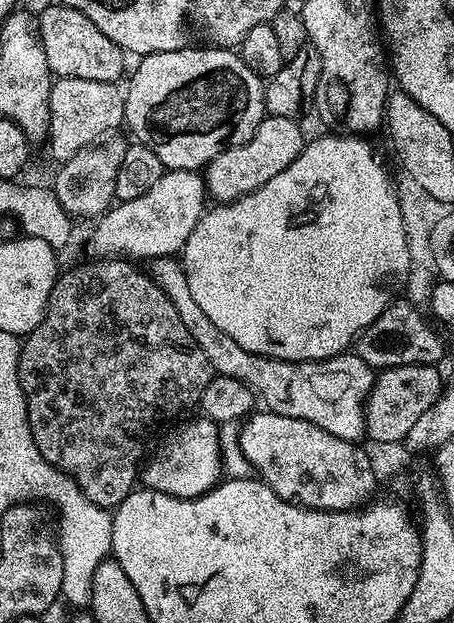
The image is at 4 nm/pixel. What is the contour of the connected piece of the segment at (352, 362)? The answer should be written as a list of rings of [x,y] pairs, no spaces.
[[[163,256],[150,259],[147,264],[149,277],[152,278],[171,298],[171,306],[175,306],[179,314],[179,322],[187,326],[187,334],[195,338],[199,350],[207,354],[207,362],[218,376],[236,378],[253,391],[258,401],[261,400],[266,409],[280,416],[303,418],[303,422],[311,422],[327,434],[335,434],[335,438],[343,438],[354,442],[365,436],[365,400],[373,389],[374,369],[357,356],[356,351],[342,352],[340,356],[332,356],[326,360],[308,360],[295,362],[276,360],[270,356],[260,356],[251,350],[243,350],[235,338],[223,334],[207,314],[203,314],[200,306],[195,306],[195,298],[191,294],[191,286],[187,286],[187,274],[180,259]]]

